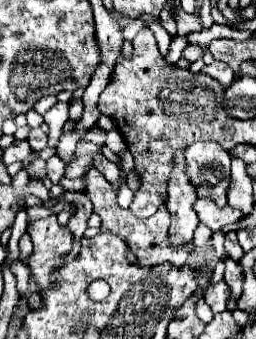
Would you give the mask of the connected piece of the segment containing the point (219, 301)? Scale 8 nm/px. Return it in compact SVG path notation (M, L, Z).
M219 282L215 286L205 288L203 296L213 312L223 312L223 310L227 310L227 302L231 300L231 288L225 282Z

